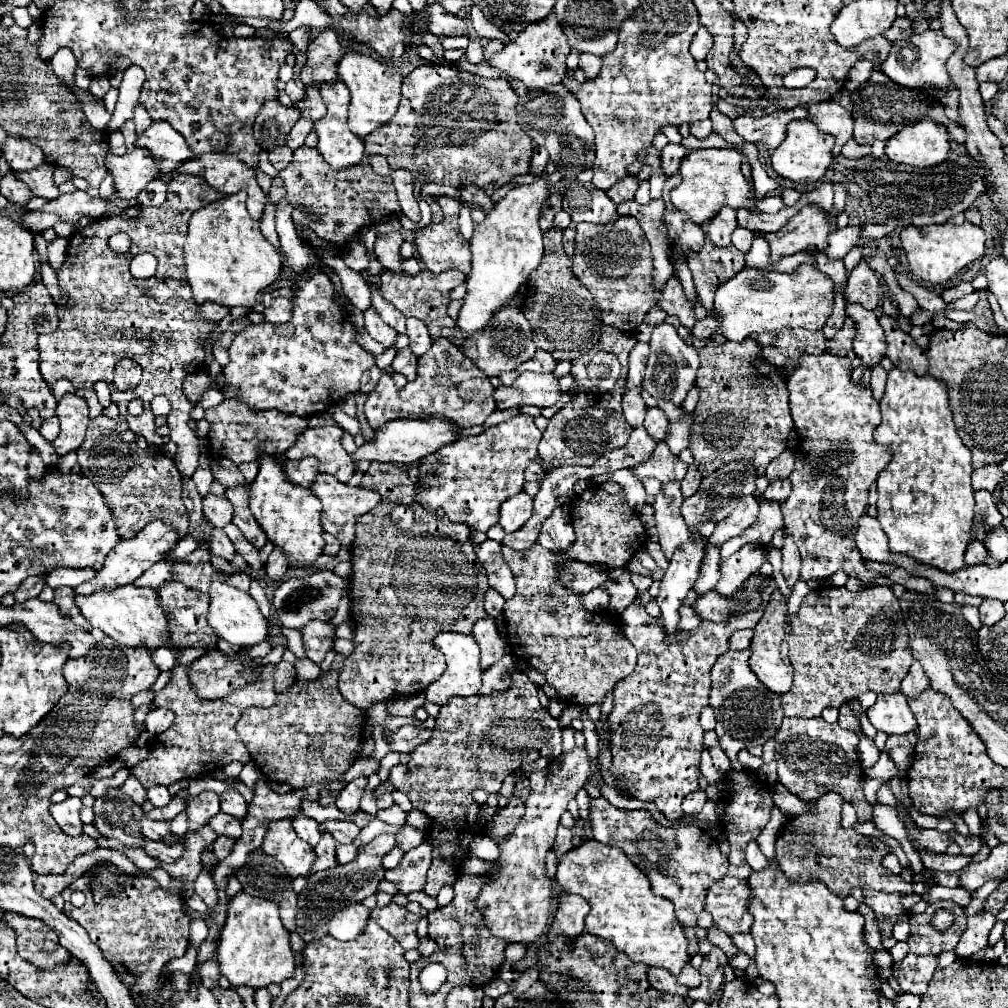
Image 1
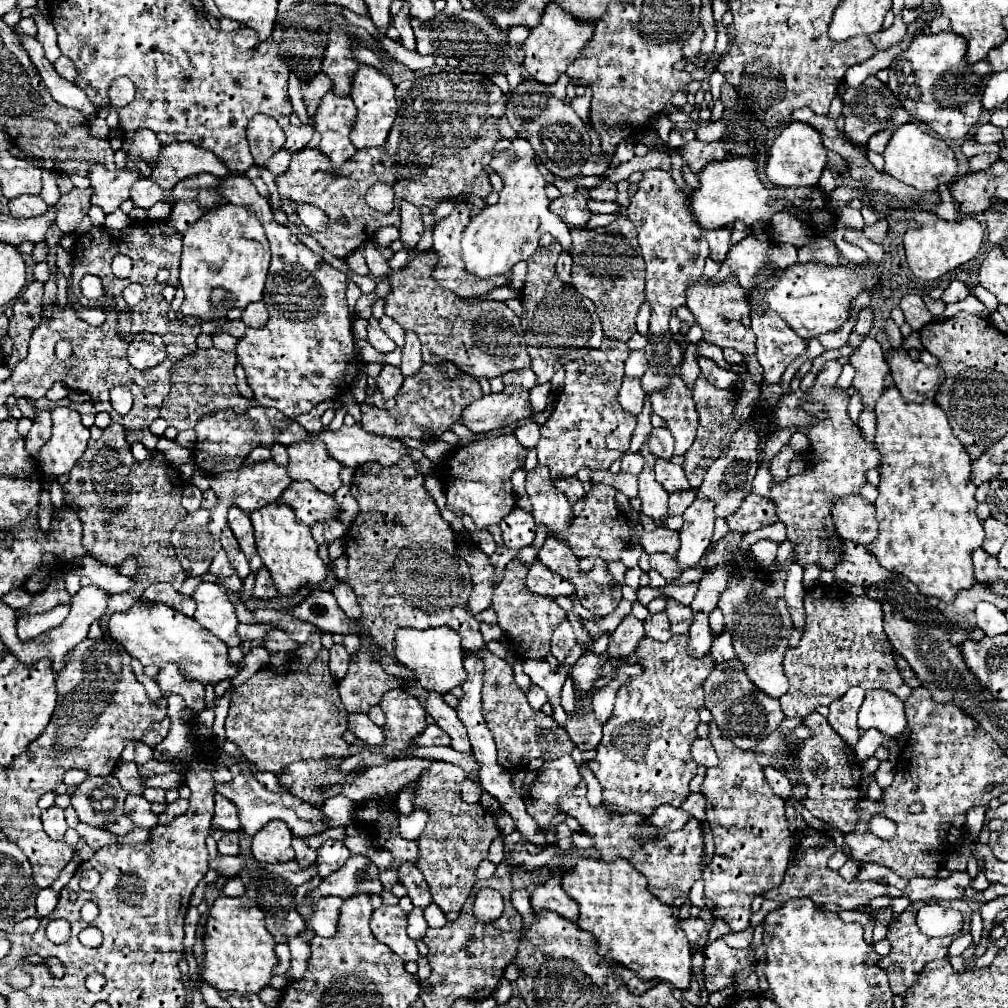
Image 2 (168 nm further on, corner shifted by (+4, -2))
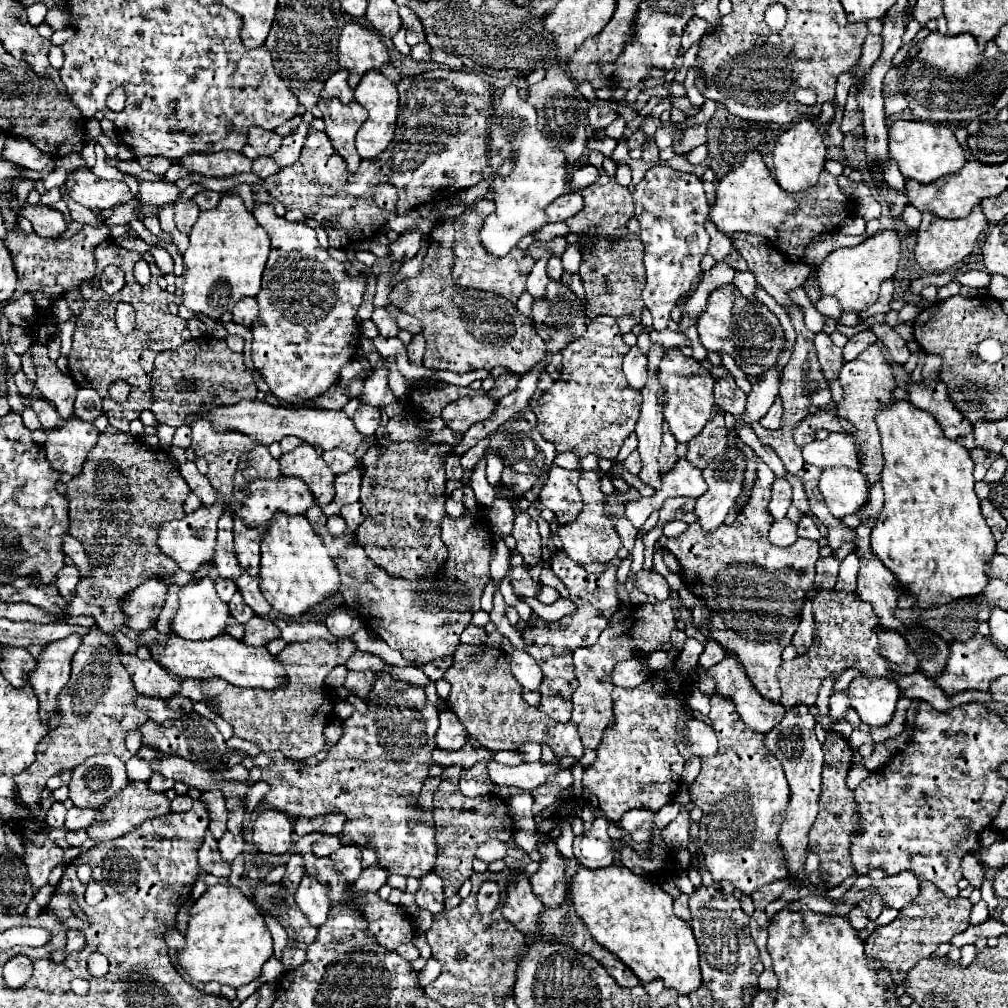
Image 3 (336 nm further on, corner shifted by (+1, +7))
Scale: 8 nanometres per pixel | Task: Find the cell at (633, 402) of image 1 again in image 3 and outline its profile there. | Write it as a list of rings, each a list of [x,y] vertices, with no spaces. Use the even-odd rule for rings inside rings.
[[[636,345],[624,357],[624,375],[630,383],[630,387],[636,391],[640,391],[646,385],[648,365],[646,365],[646,357],[640,353],[640,349],[636,349]]]

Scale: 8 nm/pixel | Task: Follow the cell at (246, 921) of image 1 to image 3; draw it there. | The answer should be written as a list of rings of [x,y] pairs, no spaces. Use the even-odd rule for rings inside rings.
[[[214,885],[192,905],[186,931],[186,949],[178,953],[180,965],[192,981],[218,981],[230,987],[240,987],[258,981],[262,965],[274,955],[272,935],[262,913],[250,897],[232,885]]]

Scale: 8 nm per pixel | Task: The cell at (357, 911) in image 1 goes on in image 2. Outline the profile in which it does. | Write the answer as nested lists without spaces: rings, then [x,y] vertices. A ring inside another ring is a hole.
[[[329,896],[321,898],[317,906],[309,906],[305,898],[297,904],[297,912],[305,918],[307,930],[313,930],[315,936],[333,936],[337,930],[337,920],[339,920],[339,906],[343,904],[341,898]]]

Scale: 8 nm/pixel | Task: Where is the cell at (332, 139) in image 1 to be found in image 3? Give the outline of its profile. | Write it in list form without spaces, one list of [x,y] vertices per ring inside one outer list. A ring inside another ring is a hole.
[[[336,99],[318,101],[318,109],[324,113],[326,135],[330,137],[332,147],[340,157],[344,157],[344,161],[348,163],[348,171],[356,171],[360,155],[354,147],[354,137],[360,125],[366,121],[368,113],[356,101],[344,105]]]

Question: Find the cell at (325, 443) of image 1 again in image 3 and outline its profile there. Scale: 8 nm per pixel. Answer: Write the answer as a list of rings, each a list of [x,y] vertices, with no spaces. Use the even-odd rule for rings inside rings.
[[[300,443],[294,451],[280,457],[280,471],[282,475],[294,475],[304,479],[316,503],[330,503],[334,497],[334,479],[336,475],[326,465],[324,457],[316,453],[316,449],[308,443]]]

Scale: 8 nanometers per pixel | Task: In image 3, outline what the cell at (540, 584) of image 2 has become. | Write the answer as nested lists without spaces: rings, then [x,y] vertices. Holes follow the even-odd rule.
[[[526,565],[514,567],[512,573],[510,573],[510,581],[512,581],[514,593],[522,595],[522,597],[536,597],[540,587],[542,587],[540,581],[532,581],[530,567],[526,567]]]

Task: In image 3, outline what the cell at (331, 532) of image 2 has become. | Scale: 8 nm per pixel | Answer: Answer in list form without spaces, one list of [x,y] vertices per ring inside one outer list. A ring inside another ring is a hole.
[[[360,467],[344,473],[344,475],[338,475],[336,477],[336,495],[329,504],[319,507],[323,513],[327,516],[339,516],[343,505],[348,503],[356,503],[358,497],[360,497],[360,481],[362,481],[362,471]]]

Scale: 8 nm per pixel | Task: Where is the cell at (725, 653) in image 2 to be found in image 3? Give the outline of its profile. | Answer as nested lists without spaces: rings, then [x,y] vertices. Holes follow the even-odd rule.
[[[710,639],[710,641],[706,643],[706,647],[704,647],[704,653],[700,655],[700,665],[702,665],[704,669],[708,669],[708,667],[712,667],[714,663],[722,661],[726,655],[728,655],[728,651],[726,651],[718,641]]]

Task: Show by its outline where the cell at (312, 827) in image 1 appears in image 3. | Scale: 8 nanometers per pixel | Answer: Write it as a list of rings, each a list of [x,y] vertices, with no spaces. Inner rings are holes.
[[[292,853],[290,859],[288,859],[288,863],[286,863],[286,875],[284,875],[282,883],[284,883],[290,891],[296,891],[296,887],[298,887],[300,879],[304,877],[304,873],[306,873],[306,871],[304,871],[304,855]]]

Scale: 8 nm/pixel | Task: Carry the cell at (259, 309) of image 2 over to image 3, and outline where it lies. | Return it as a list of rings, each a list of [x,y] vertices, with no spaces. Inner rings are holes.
[[[242,297],[232,309],[232,321],[250,327],[252,321],[258,317],[258,311],[260,311],[260,307],[254,297]]]

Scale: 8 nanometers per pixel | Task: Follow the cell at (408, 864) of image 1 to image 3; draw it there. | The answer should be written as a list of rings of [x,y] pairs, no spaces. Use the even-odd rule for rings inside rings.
[[[434,871],[420,877],[416,903],[420,909],[428,909],[430,913],[440,913],[444,909],[444,883]]]

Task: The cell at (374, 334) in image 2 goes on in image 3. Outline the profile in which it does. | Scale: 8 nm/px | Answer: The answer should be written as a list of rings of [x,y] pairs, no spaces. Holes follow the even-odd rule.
[[[374,309],[372,321],[376,323],[376,327],[378,327],[378,331],[380,331],[382,337],[396,337],[398,325],[396,325],[396,321],[386,313],[386,309]]]

